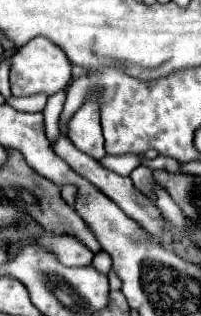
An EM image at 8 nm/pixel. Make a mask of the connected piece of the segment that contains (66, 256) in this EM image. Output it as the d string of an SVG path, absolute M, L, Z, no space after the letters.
M45 234L45 238L39 240L39 244L55 252L59 262L67 266L89 266L95 256L91 254L91 250L87 250L87 246L75 242L75 238L51 238L51 234Z

